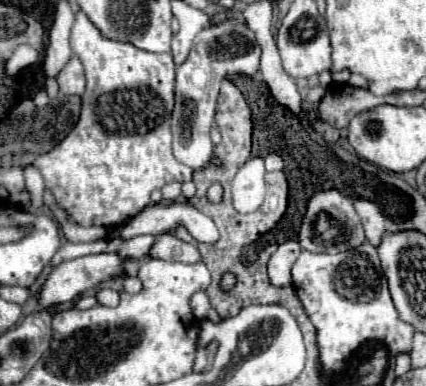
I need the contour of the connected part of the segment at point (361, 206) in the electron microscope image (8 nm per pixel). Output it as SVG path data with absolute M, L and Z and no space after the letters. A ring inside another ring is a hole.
M356 199L354 207L358 211L358 215L362 217L362 225L366 231L366 239L368 243L372 243L374 247L380 245L384 233L386 233L386 225L384 225L384 215L380 211L380 207L372 201L364 201L364 199Z

